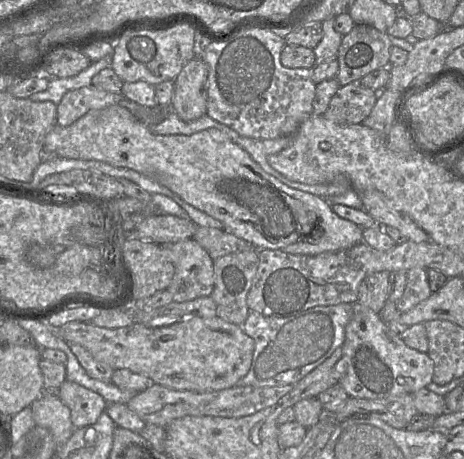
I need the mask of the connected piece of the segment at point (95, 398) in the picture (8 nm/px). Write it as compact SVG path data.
M68 380L58 388L57 395L69 408L75 429L95 424L108 406L100 394Z

